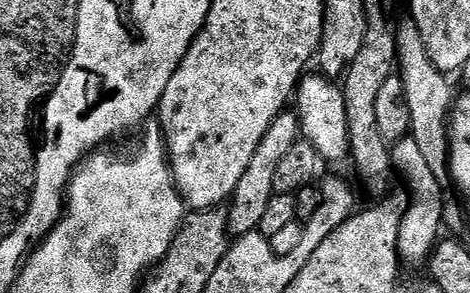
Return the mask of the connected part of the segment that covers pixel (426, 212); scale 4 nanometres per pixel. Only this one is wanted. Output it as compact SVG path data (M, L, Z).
M404 135L391 146L393 170L404 180L408 188L408 206L403 206L400 214L400 226L398 227L398 243L396 249L400 252L401 262L405 266L427 266L428 257L436 248L442 237L444 229L444 202L445 194L442 195L438 186L438 178L426 167L426 159L422 156L422 150L418 143L414 143L411 135Z

